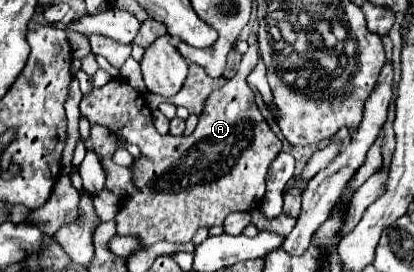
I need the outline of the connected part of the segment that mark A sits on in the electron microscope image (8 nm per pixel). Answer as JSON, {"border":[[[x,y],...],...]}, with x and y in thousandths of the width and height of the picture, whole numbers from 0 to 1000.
{"border":[[[611,125],[572,272],[500,360],[461,500],[389,500],[370,463],[345,353],[302,294],[273,287],[215,353],[200,353],[191,404],[220,463],[254,463],[283,507],[341,551],[341,581],[321,596],[321,669],[341,706],[302,728],[297,765],[278,794],[283,860],[336,875],[341,912],[389,882],[452,897],[481,838],[534,831],[558,779],[601,779],[626,757],[640,721],[645,618],[679,559],[679,515],[626,412],[616,338],[597,309],[597,279],[621,221],[626,184]]]}

